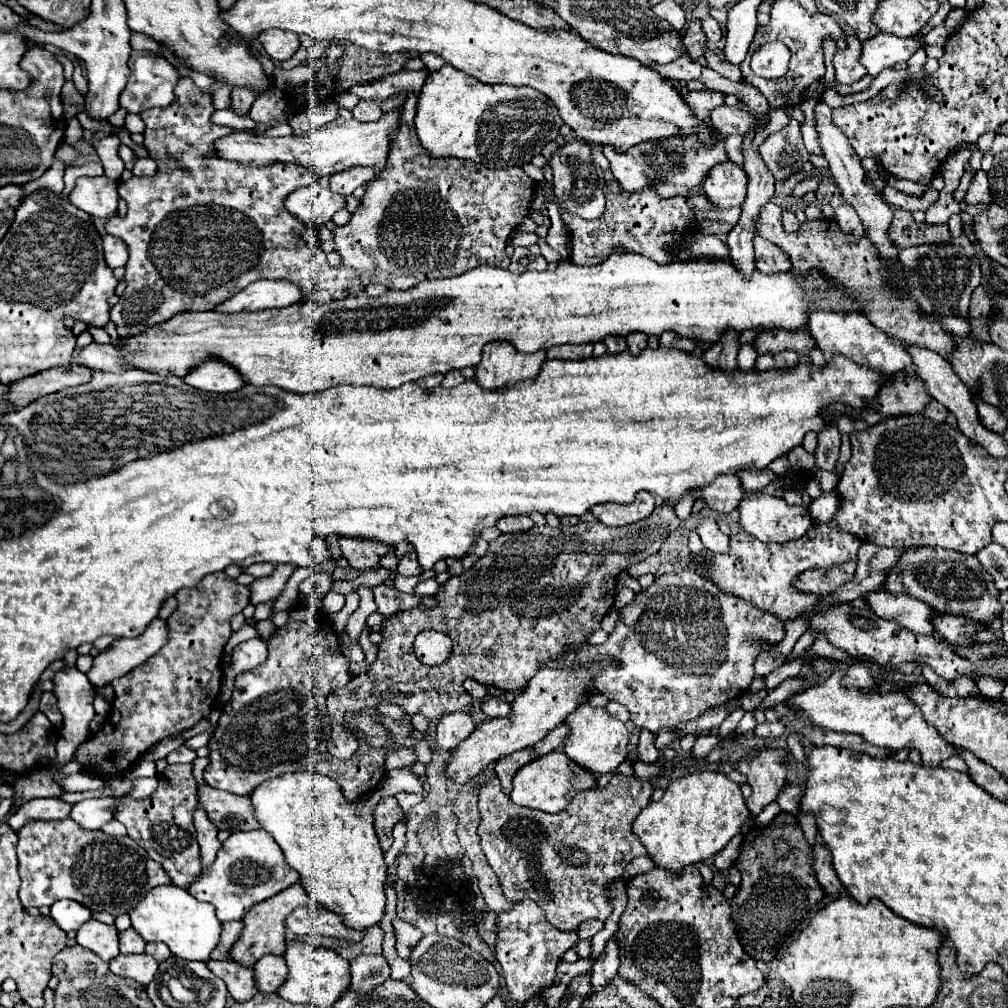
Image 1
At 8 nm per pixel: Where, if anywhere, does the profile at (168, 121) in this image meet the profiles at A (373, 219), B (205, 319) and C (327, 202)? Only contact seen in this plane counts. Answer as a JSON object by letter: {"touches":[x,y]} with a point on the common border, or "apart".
{"A":{"touches":[357,272]},"B":{"touches":[166,321]},"C":{"touches":[295,214]}}

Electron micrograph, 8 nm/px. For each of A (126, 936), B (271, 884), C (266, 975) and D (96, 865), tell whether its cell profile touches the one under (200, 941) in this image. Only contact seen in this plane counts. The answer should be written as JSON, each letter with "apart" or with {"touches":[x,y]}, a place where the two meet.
{"A":{"touches":[138,933]},"B":{"touches":[206,902]},"C":"apart","D":{"touches":[145,894]}}

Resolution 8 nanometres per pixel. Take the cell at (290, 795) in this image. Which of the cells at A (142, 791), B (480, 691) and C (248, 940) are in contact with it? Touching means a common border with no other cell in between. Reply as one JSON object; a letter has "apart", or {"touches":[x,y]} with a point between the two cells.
{"A":"apart","B":"apart","C":{"touches":[306,891]}}

